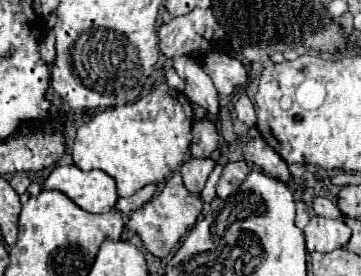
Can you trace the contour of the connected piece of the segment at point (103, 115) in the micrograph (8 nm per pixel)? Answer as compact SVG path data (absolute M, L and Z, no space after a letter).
M161 84L151 94L139 98L137 102L103 110L97 116L93 116L87 124L83 124L75 136L73 164L81 170L97 168L107 172L117 184L117 196L129 198L147 184L161 184L187 160L187 150L191 144L191 124L191 102L187 102L183 92L171 90L167 84Z

